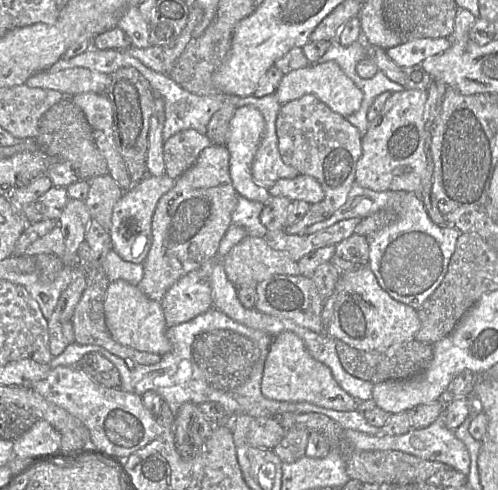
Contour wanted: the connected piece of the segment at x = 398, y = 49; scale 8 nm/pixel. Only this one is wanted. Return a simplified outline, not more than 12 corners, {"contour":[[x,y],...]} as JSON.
{"contour":[[451,38],[403,41],[386,50],[398,66],[412,67],[445,52]]}

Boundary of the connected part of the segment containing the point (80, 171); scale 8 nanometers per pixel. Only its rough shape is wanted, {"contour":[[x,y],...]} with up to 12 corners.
{"contour":[[73,96],[40,118],[38,147],[79,180],[109,173]]}

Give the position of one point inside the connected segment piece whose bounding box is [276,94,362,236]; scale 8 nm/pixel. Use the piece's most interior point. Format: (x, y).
(317, 142)

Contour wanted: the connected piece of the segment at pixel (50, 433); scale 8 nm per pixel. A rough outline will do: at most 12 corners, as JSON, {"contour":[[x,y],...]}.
{"contour":[[38,420],[13,443],[14,457],[61,451],[61,434]]}

